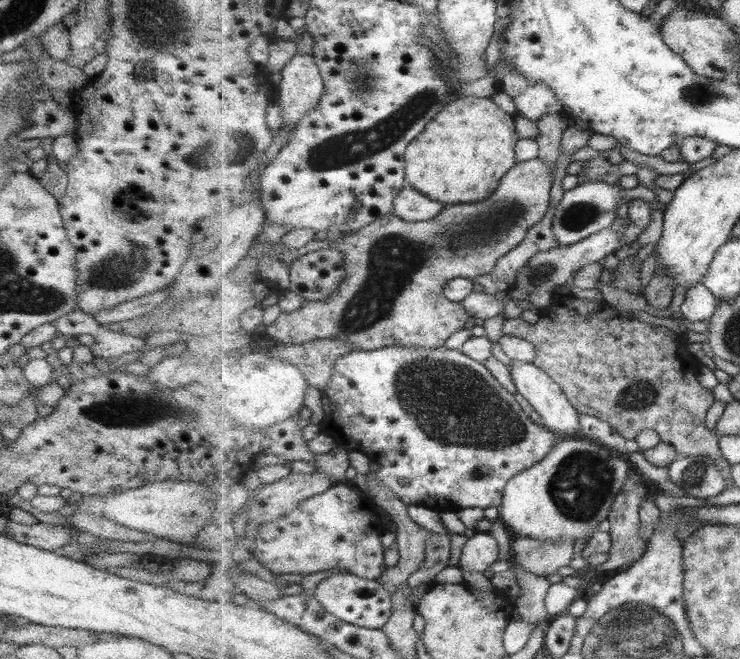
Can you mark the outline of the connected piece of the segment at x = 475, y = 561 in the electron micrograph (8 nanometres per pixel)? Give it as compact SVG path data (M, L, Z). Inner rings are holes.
M470 533L460 559L460 568L466 572L488 572L500 560L498 540L490 533Z

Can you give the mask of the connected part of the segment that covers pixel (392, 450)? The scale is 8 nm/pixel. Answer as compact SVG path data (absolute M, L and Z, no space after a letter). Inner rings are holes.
M394 345L380 350L349 352L336 361L332 380L320 391L323 396L322 402L325 412L325 419L321 422L322 433L334 437L340 449L363 452L377 462L380 469L375 472L376 479L383 482L387 488L391 488L406 504L427 506L439 513L454 511L458 514L465 508L501 507L505 501L505 492L509 482L518 477L518 474L525 473L526 470L542 463L542 460L552 454L554 446L557 446L562 439L546 426L534 424L534 420L522 410L516 396L506 389L484 363L476 362L465 351L452 350L448 346L408 348L407 346Z

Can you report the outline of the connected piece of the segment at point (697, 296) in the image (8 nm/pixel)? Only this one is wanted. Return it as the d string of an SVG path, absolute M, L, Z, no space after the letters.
M704 283L690 288L682 307L684 318L692 322L712 320L720 301L716 294Z

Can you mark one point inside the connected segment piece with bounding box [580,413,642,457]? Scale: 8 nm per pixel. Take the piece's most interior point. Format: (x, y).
(599, 431)

